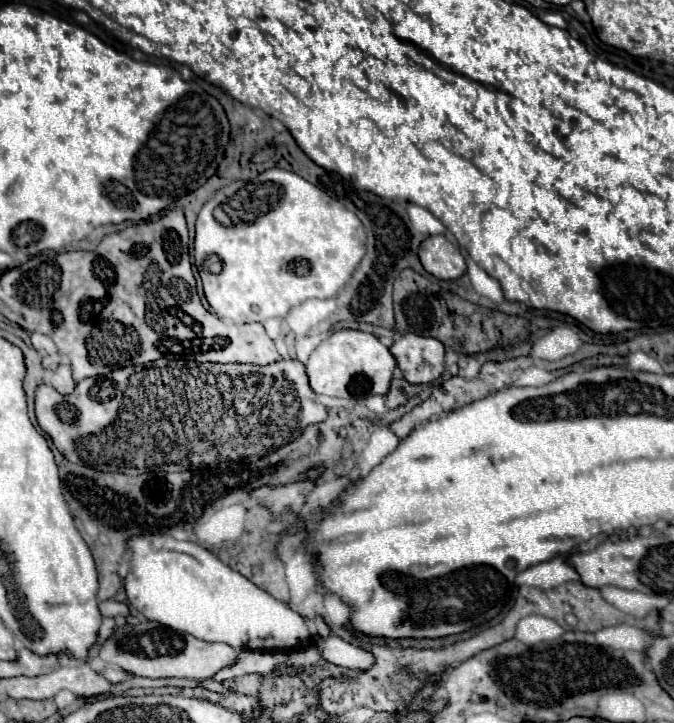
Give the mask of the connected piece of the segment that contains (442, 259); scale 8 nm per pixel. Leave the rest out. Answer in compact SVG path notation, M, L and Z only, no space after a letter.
M430 236L418 250L424 270L440 280L456 280L466 272L466 260L446 236Z

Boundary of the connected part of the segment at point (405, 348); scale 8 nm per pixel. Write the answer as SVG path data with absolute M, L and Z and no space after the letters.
M404 334L392 344L390 352L410 384L434 382L446 368L444 344L436 338Z

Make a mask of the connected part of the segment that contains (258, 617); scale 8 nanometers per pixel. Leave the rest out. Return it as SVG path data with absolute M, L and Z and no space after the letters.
M132 536L132 540L128 540L126 544L126 550L128 550L128 556L130 556L130 570L124 578L124 590L126 590L126 596L128 596L128 604L132 608L136 608L144 618L148 620L154 620L154 622L160 622L168 628L176 628L178 632L188 632L200 640L208 640L208 642L224 642L224 644L230 644L232 648L236 650L296 650L296 648L302 648L308 644L308 638L310 638L310 630L308 630L308 624L304 622L304 618L300 614L296 614L294 610L290 610L284 602L272 598L268 592L260 590L258 586L254 586L250 580L246 580L242 574L234 572L230 566L222 564L210 550L202 548L200 544L194 544L194 542L188 542L188 540L176 540L172 536Z

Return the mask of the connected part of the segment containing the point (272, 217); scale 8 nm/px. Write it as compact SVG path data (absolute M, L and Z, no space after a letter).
M270 168L264 170L262 174L258 174L254 180L238 180L232 182L224 188L220 188L198 212L198 220L196 220L196 238L194 238L194 264L198 268L198 274L202 278L202 286L204 286L204 294L208 304L212 306L212 310L220 316L220 318L228 318L232 322L264 322L268 318L282 318L288 314L288 310L308 298L332 298L338 294L338 290L344 286L344 282L350 278L350 274L354 272L354 268L360 264L364 252L366 252L366 232L362 222L358 220L358 216L350 210L344 208L342 202L338 202L336 198L328 196L324 190L320 190L318 186L310 184L308 180L304 180L302 176L282 170L282 168Z

